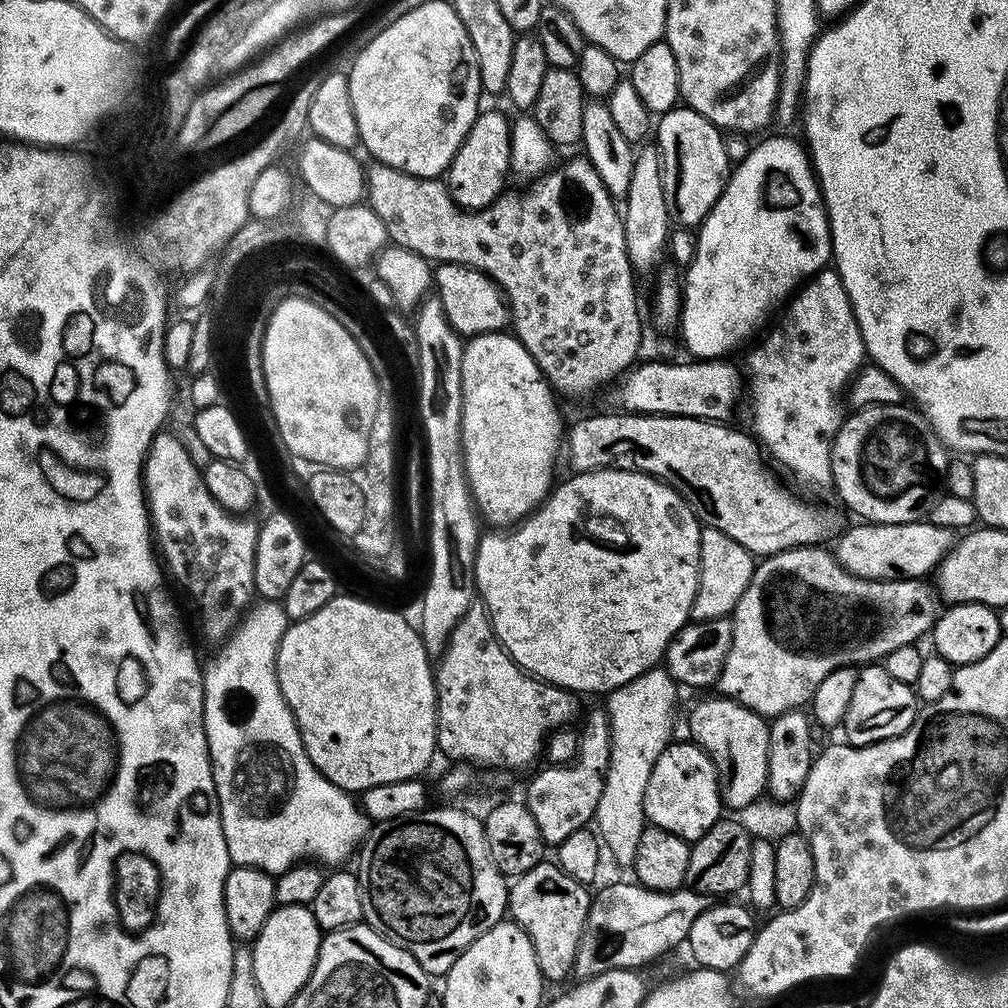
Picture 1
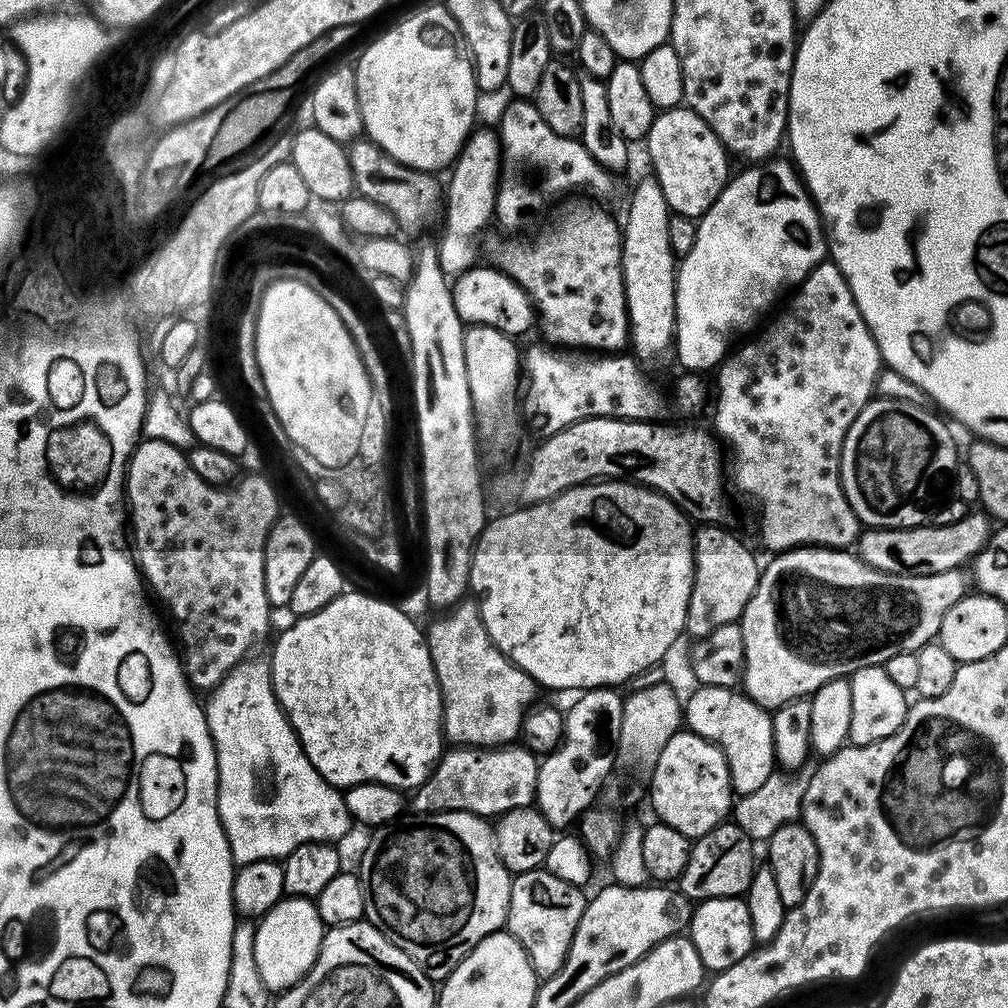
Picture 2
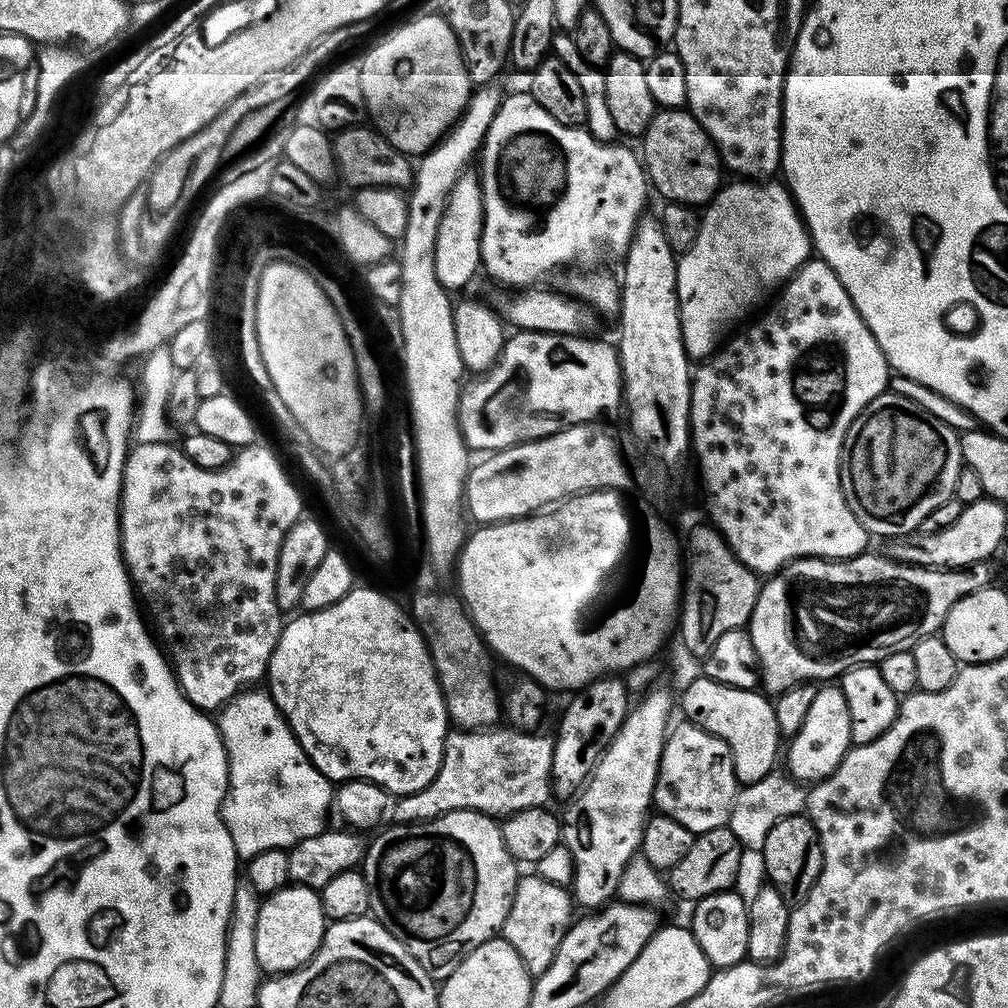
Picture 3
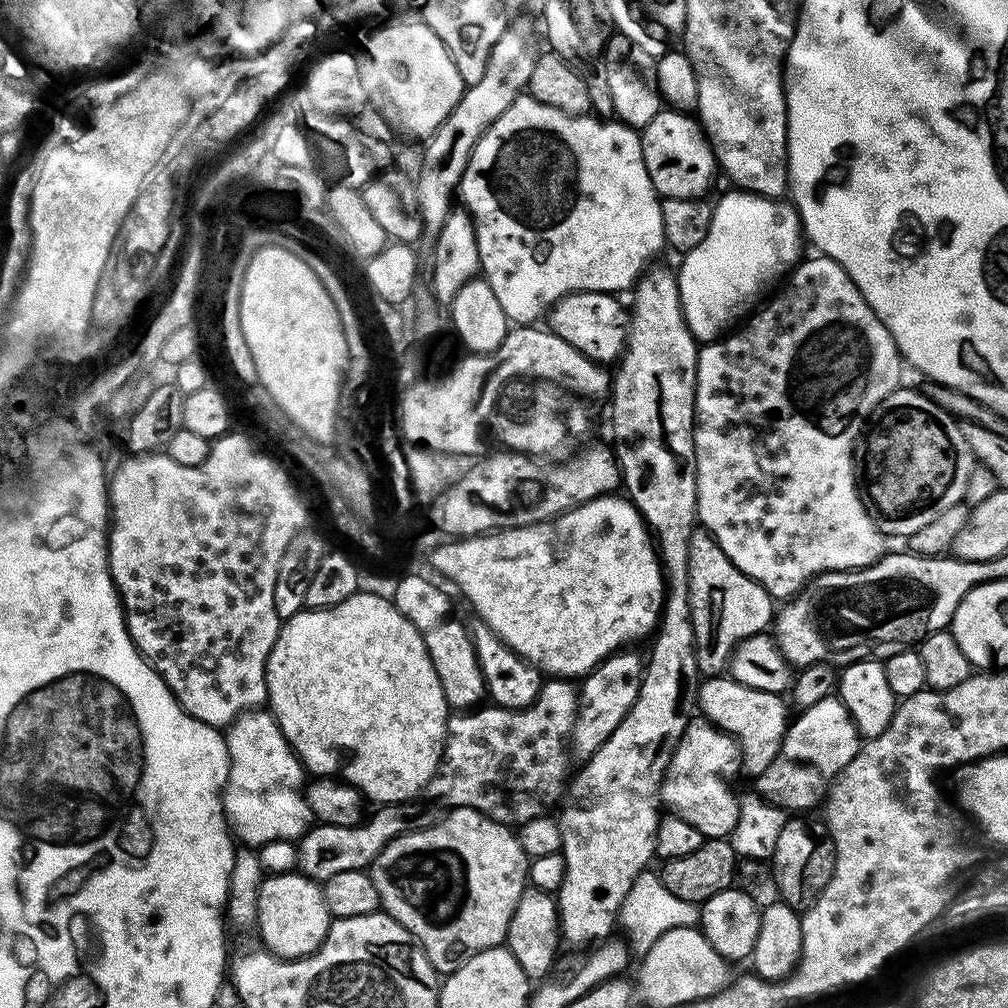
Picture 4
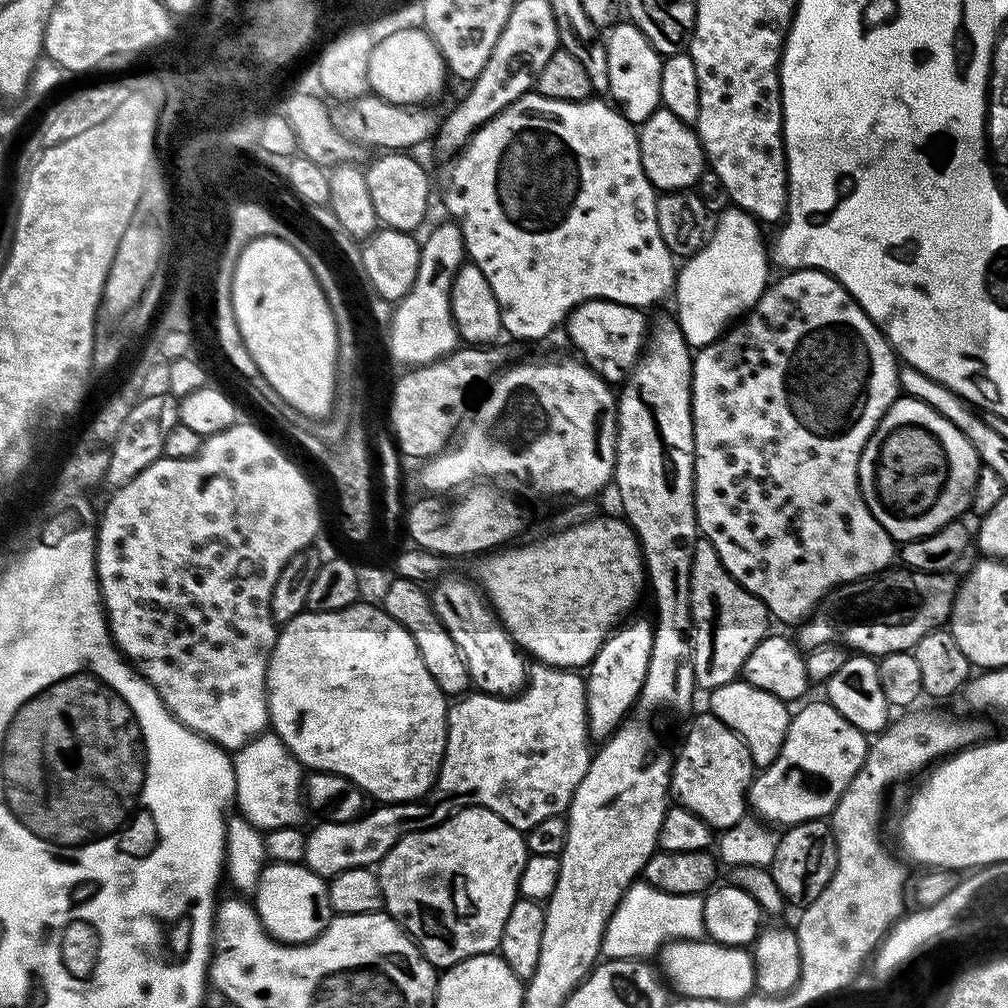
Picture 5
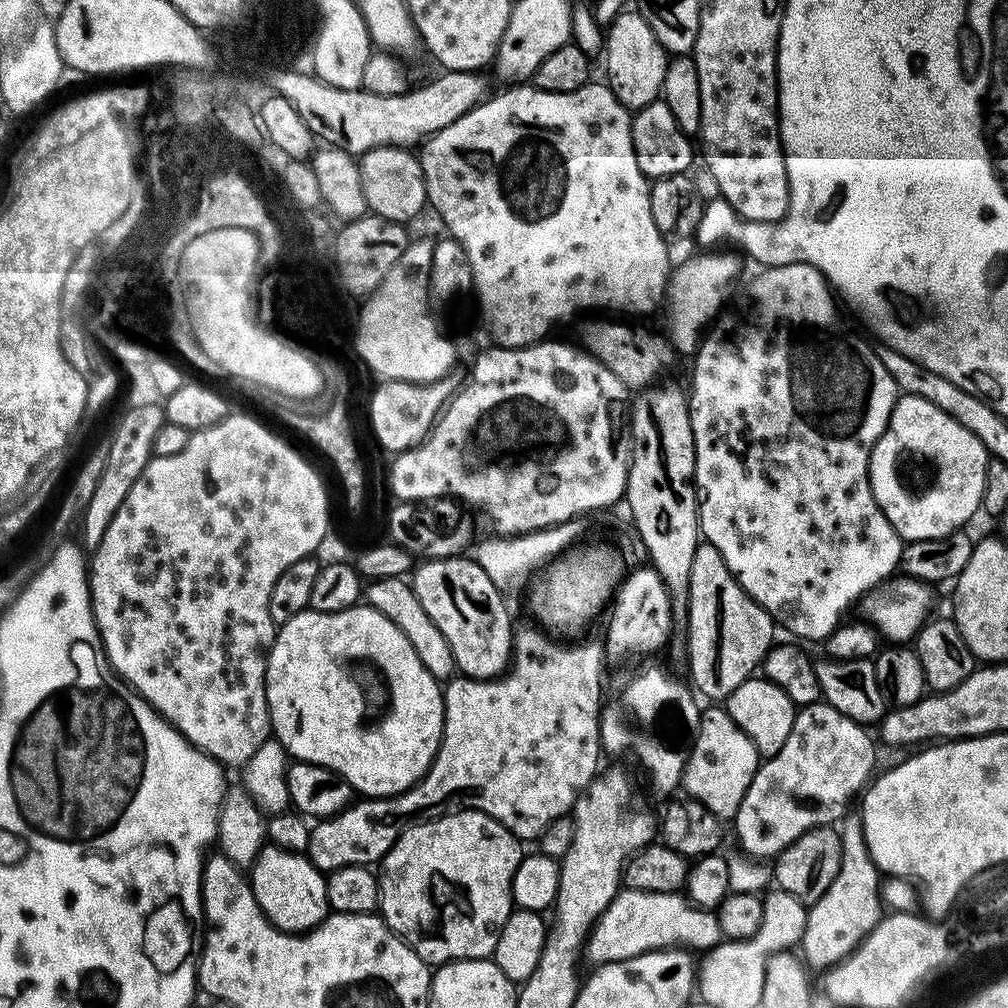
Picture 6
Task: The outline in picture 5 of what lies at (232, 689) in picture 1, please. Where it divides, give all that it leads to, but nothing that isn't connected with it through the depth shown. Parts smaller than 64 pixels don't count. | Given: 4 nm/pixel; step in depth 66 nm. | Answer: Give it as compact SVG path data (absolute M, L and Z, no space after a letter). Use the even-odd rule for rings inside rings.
M257 734L247 744L239 745L234 756L234 767L236 770L236 795L234 804L239 815L246 817L255 828L271 830L276 828L287 828L295 825L300 816L300 804L302 808L302 766L297 762L295 756L280 741L275 734Z

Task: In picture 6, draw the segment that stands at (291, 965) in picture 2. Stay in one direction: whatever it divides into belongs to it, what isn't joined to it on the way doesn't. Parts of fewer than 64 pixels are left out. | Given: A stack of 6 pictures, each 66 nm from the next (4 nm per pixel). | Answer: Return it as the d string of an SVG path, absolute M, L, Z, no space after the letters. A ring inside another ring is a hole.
M277 846L260 849L250 869L252 893L264 916L281 932L303 934L328 919L328 882L325 873L313 866L307 855Z

